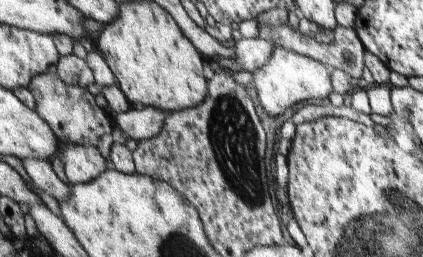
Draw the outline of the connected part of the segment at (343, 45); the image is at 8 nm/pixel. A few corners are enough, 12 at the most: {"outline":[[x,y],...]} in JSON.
{"outline":[[287,24],[257,34],[289,52],[313,58],[353,80],[363,76],[363,44],[353,28],[337,26],[319,44]]}

